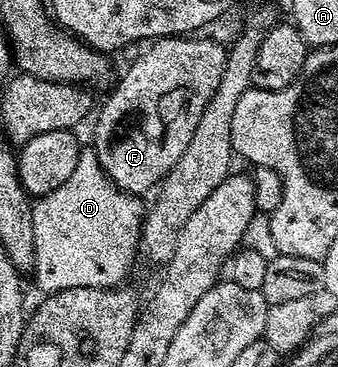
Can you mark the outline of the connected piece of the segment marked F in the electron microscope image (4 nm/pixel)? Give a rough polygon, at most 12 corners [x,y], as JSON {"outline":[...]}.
{"outline":[[155,39],[95,115],[91,149],[144,196],[178,164],[225,47]]}

